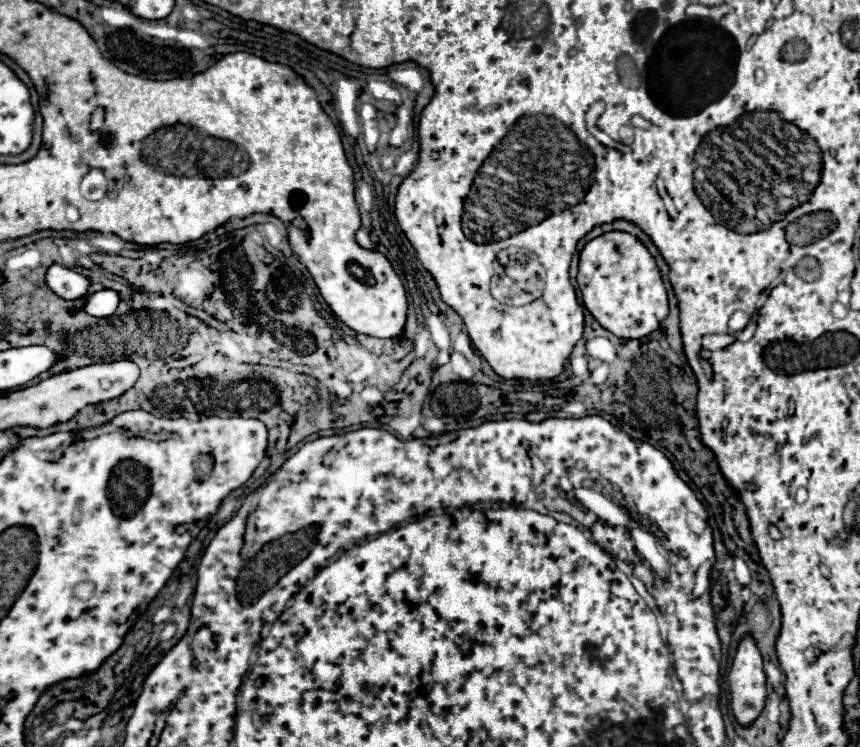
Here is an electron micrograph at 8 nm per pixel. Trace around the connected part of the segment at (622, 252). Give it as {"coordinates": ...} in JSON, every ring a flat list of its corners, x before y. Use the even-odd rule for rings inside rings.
{"coordinates":[[606,232,590,240,580,252,578,286,586,310,618,338,648,336,668,316,668,296,660,270,646,246,632,234]]}

